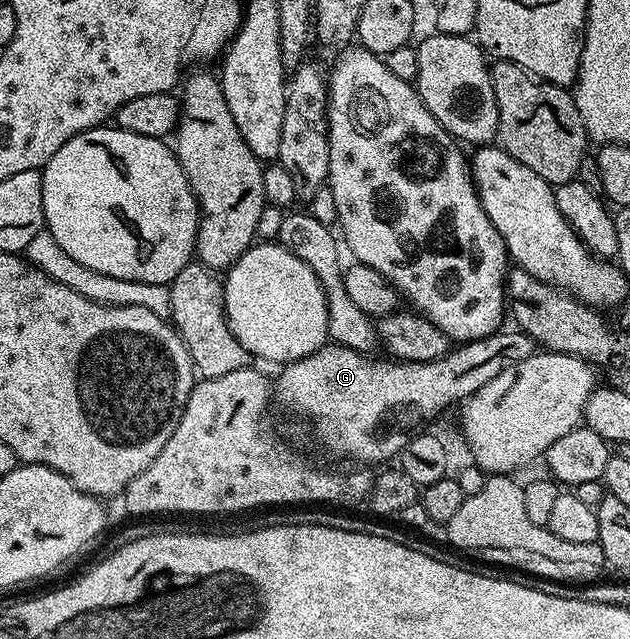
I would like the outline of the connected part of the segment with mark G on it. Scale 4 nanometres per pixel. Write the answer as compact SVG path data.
M511 328L501 329L499 332L479 338L473 342L465 342L457 345L455 348L449 349L448 353L443 358L438 360L430 360L429 362L402 362L399 360L384 360L388 362L371 362L371 357L365 356L350 347L339 346L337 344L325 344L320 350L314 351L310 356L306 356L297 362L289 362L283 367L284 370L280 374L280 379L275 379L274 394L288 410L293 410L300 418L305 418L306 421L312 422L312 426L316 429L318 437L324 441L324 446L332 454L337 454L340 458L353 458L353 463L356 464L372 464L368 462L384 462L387 458L395 459L400 453L400 449L405 446L412 437L421 429L420 426L424 422L424 418L432 418L435 414L446 409L447 406L455 407L457 404L463 403L465 398L468 398L474 392L478 392L478 388L482 388L482 384L490 384L490 380L494 380L494 376L498 376L498 372L502 372L506 368L510 368L510 364L518 364L518 360L526 360L534 352L534 343L530 335L521 332L519 329Z

